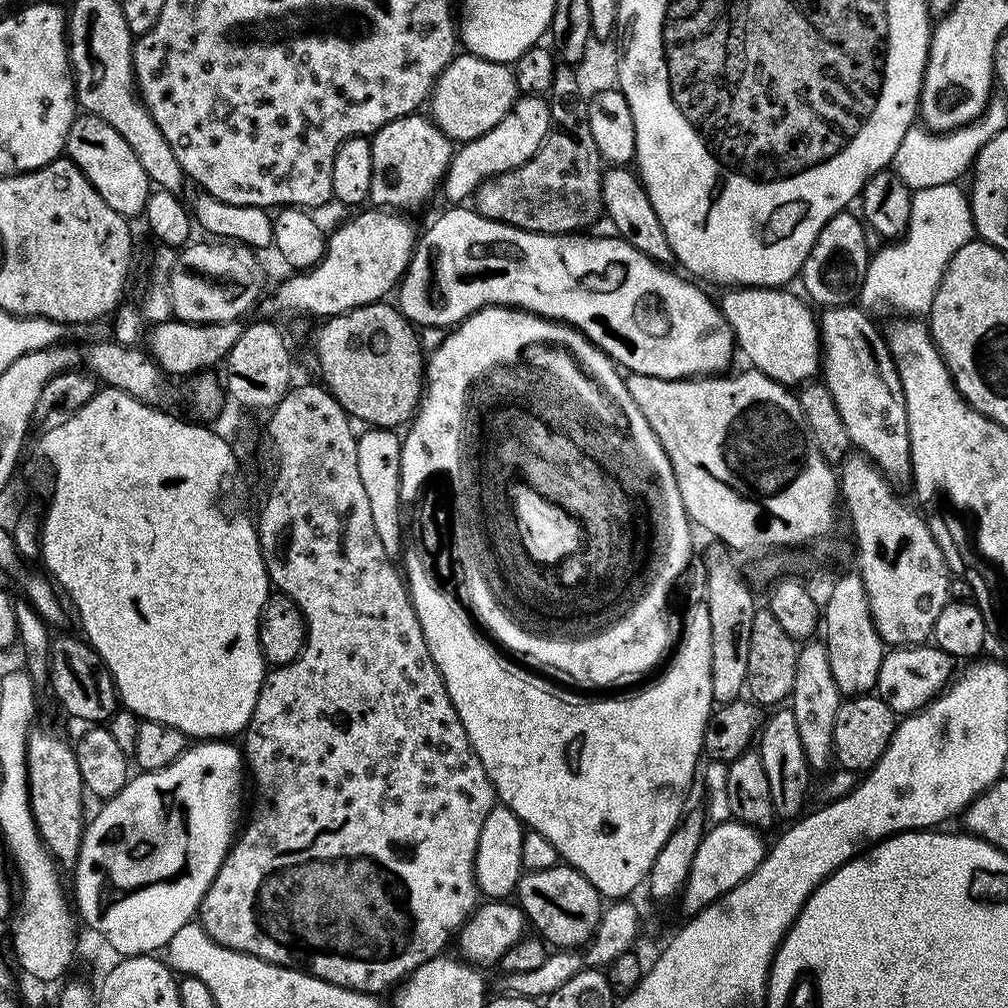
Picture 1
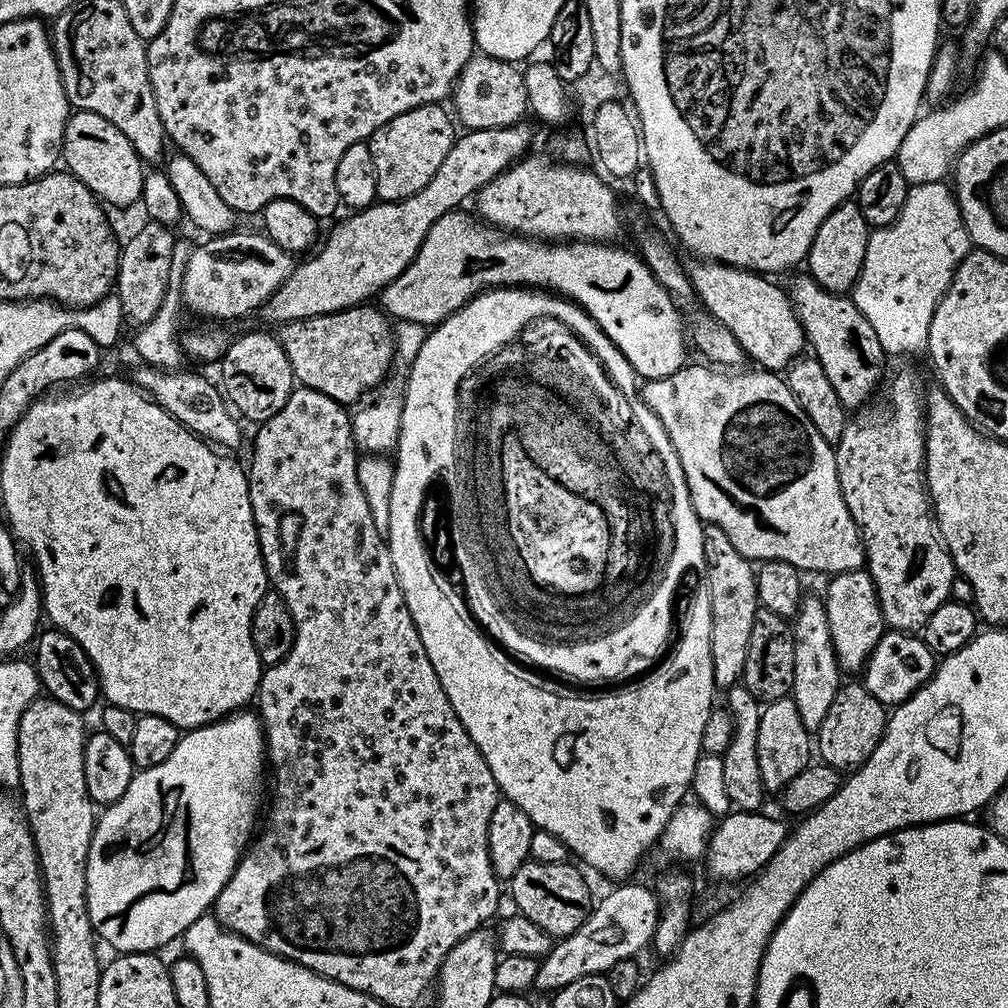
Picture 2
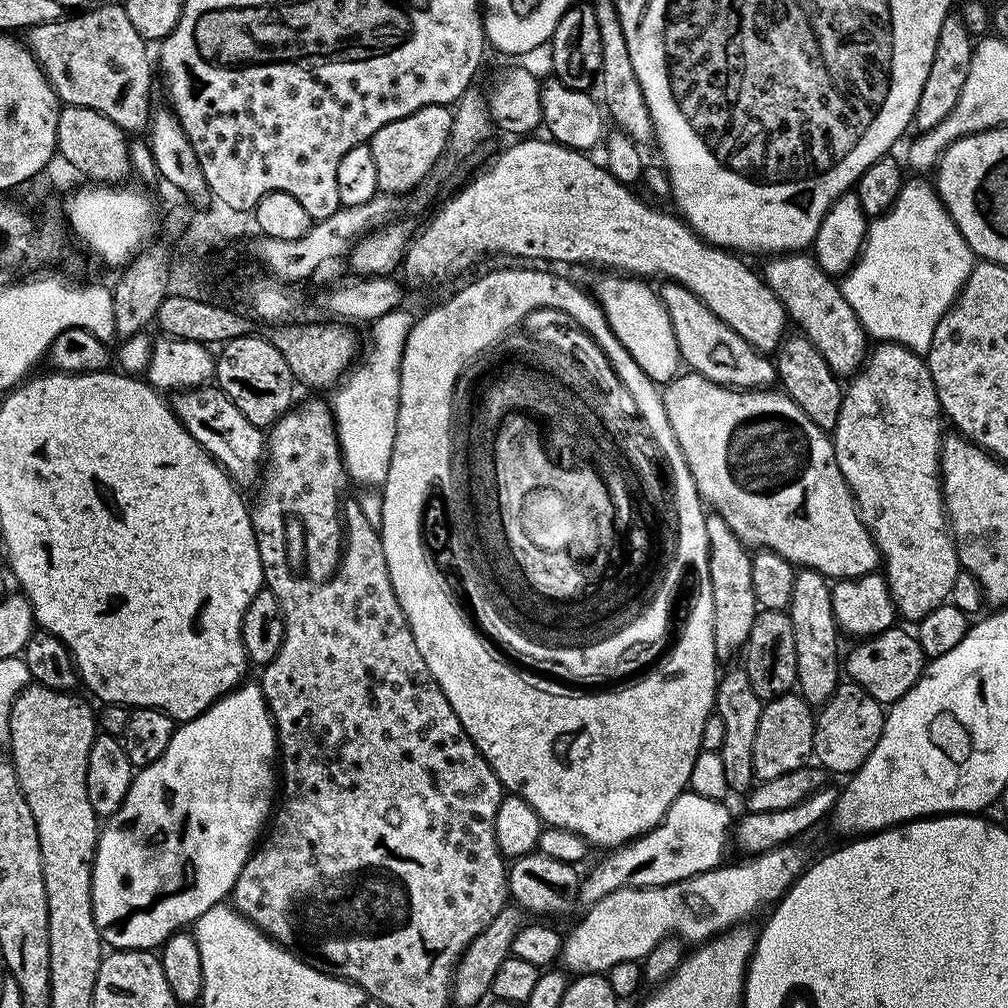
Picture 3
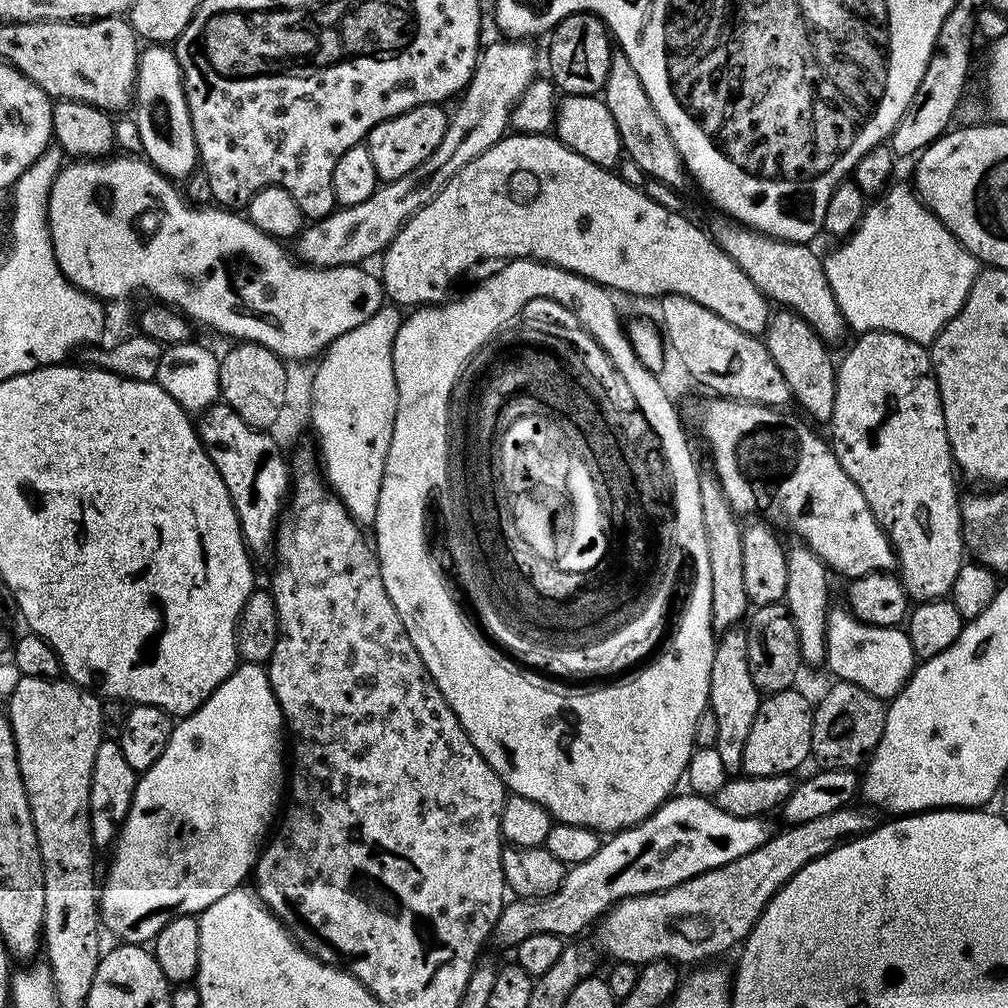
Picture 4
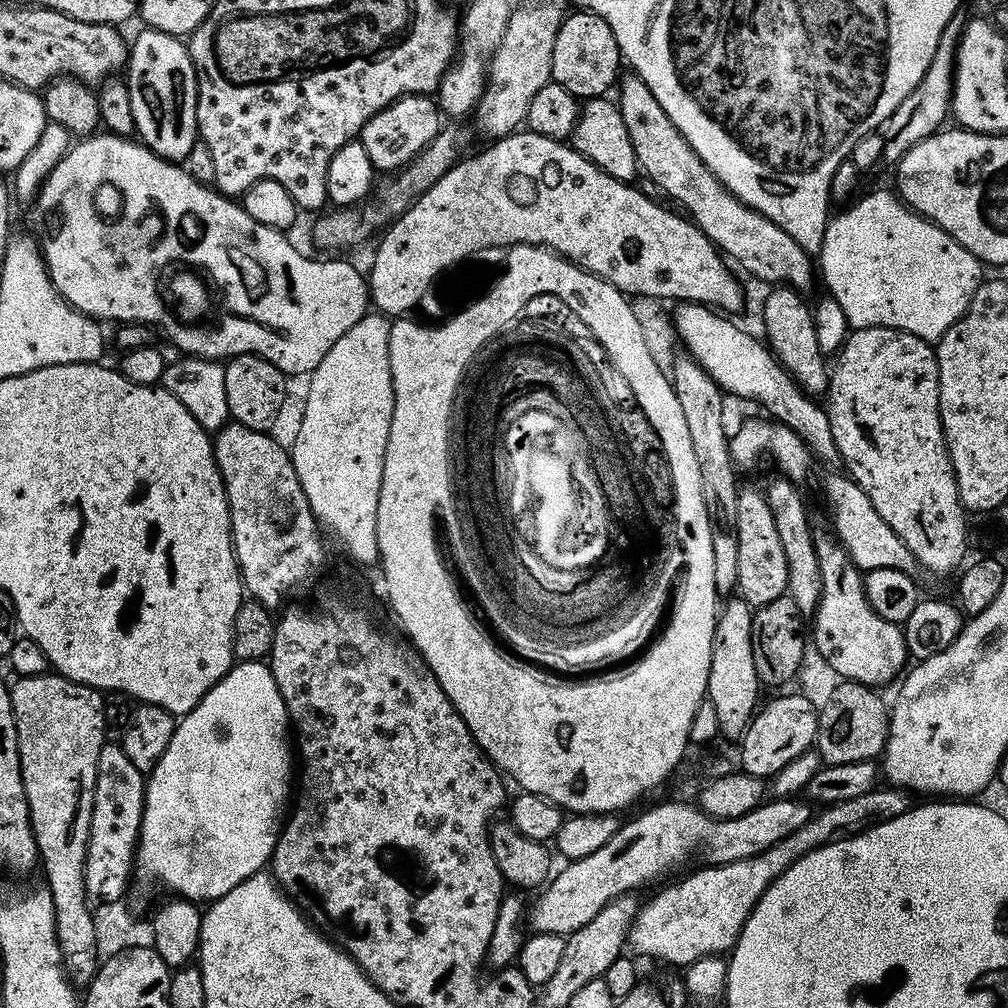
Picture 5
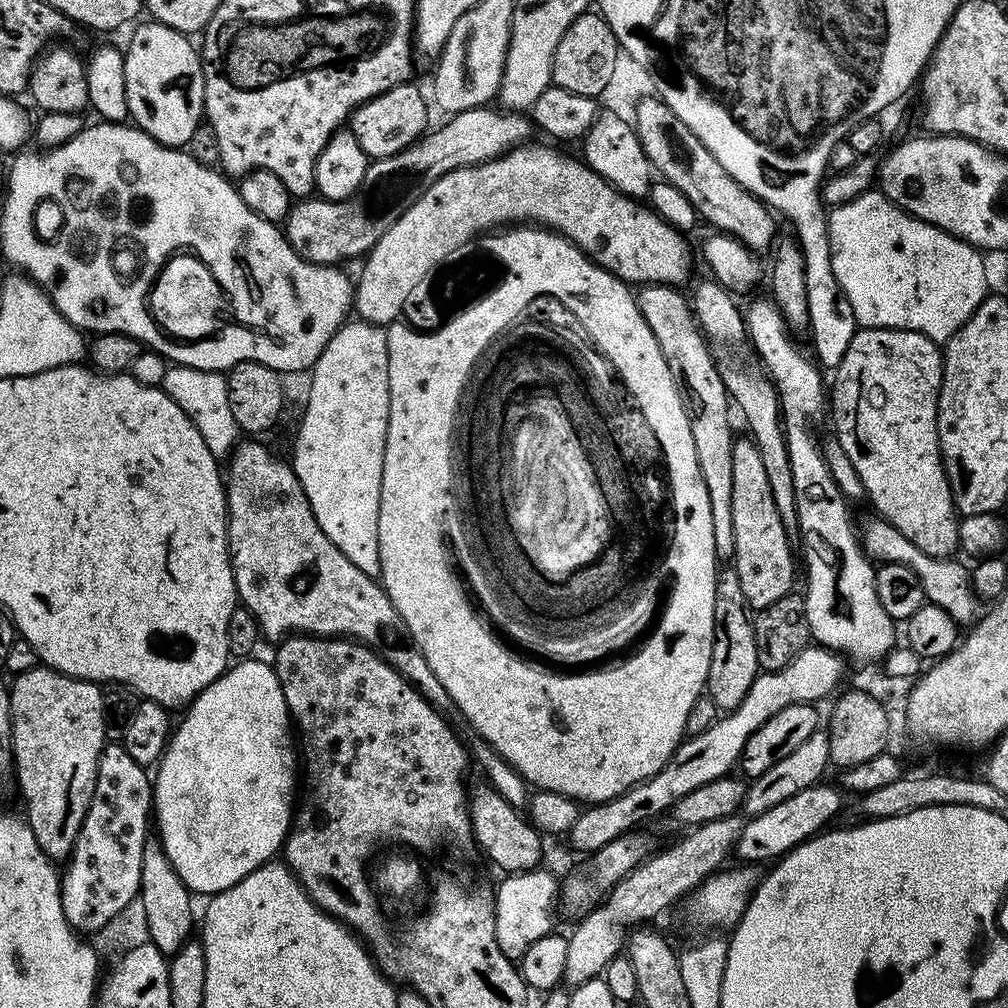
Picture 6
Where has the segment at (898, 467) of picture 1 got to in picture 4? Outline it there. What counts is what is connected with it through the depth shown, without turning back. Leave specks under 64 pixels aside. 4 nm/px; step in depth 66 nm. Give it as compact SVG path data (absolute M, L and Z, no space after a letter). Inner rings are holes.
M716 218L710 227L710 235L742 270L758 286L763 296L773 305L791 309L801 316L825 342L840 340L846 333L844 315L830 290L821 253L816 253L808 244L791 244L788 240L775 240L765 232L743 227L727 218Z

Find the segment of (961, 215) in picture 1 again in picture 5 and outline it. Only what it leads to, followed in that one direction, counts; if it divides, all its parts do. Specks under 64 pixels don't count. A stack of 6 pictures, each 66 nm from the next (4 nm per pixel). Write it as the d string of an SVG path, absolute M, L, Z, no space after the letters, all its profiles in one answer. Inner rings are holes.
M895 191L872 192L869 196L862 196L850 206L853 208L848 209L841 216L833 215L829 219L828 229L824 232L824 241L818 253L819 275L820 272L824 275L824 284L828 287L829 294L836 299L841 314L845 316L841 317L852 330L858 328L897 328L900 332L909 332L929 342L940 340L942 334L946 334L946 330L950 330L950 326L954 326L954 322L962 319L964 311L970 306L970 302L982 282L982 275L980 276L981 261L977 260L974 254L970 254L970 250L966 250L954 238L950 238L950 234L946 234L936 224L932 224L925 216L919 216L913 212Z

